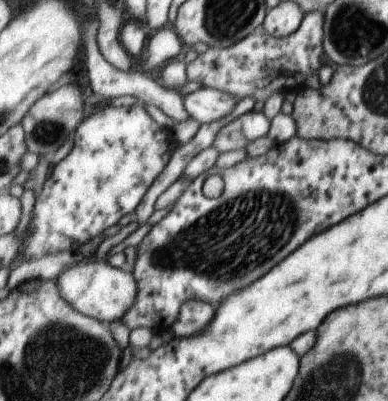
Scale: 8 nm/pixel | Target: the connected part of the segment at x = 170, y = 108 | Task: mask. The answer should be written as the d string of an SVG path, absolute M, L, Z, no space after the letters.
M93 16L89 18L89 26L85 26L85 54L86 68L88 69L88 76L90 78L90 86L93 87L94 93L103 98L110 100L117 98L118 96L135 96L140 102L145 104L153 104L166 112L169 118L173 118L175 123L185 122L189 120L189 113L184 107L181 96L175 91L163 88L157 84L157 80L151 77L151 74L144 72L123 72L119 70L115 64L111 64L103 52L101 52L101 46L99 46L99 30L101 28L100 16Z

